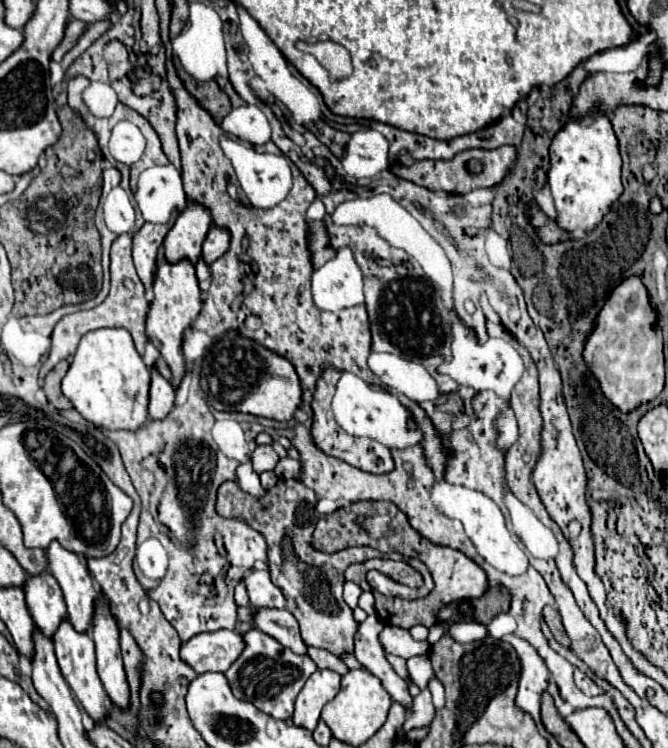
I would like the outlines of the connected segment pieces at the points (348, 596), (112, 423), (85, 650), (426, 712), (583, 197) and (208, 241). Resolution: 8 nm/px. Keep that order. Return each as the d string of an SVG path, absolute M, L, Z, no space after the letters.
M346 581L346 583L344 583L344 601L346 601L352 609L358 605L360 593L362 593L360 585L356 585L356 583L352 583L352 581Z
M96 329L86 333L74 355L74 361L62 379L64 397L76 407L76 411L104 429L138 431L148 423L148 389L150 369L138 355L132 335L126 329Z
M64 619L60 623L60 627L54 633L54 645L56 645L56 657L58 657L58 665L62 669L64 679L68 681L76 701L80 703L80 707L90 715L90 719L100 725L104 721L106 715L106 691L98 679L96 673L96 659L94 659L94 641L86 631L76 631L72 627L72 623L68 619Z
M422 689L420 695L414 697L414 715L410 715L410 719L406 719L406 731L410 731L412 727L422 727L422 725L430 725L434 717L434 705L432 705L432 697L428 689Z
M596 113L590 127L582 127L576 119L570 119L566 127L554 137L550 145L550 171L548 187L554 197L558 221L564 229L590 231L598 219L612 207L614 199L622 193L620 181L620 153L618 141L606 115Z
M212 225L208 229L208 235L204 239L204 245L202 245L202 255L204 255L204 261L210 265L214 263L218 257L222 257L230 247L230 231L226 227L218 227L218 225Z

